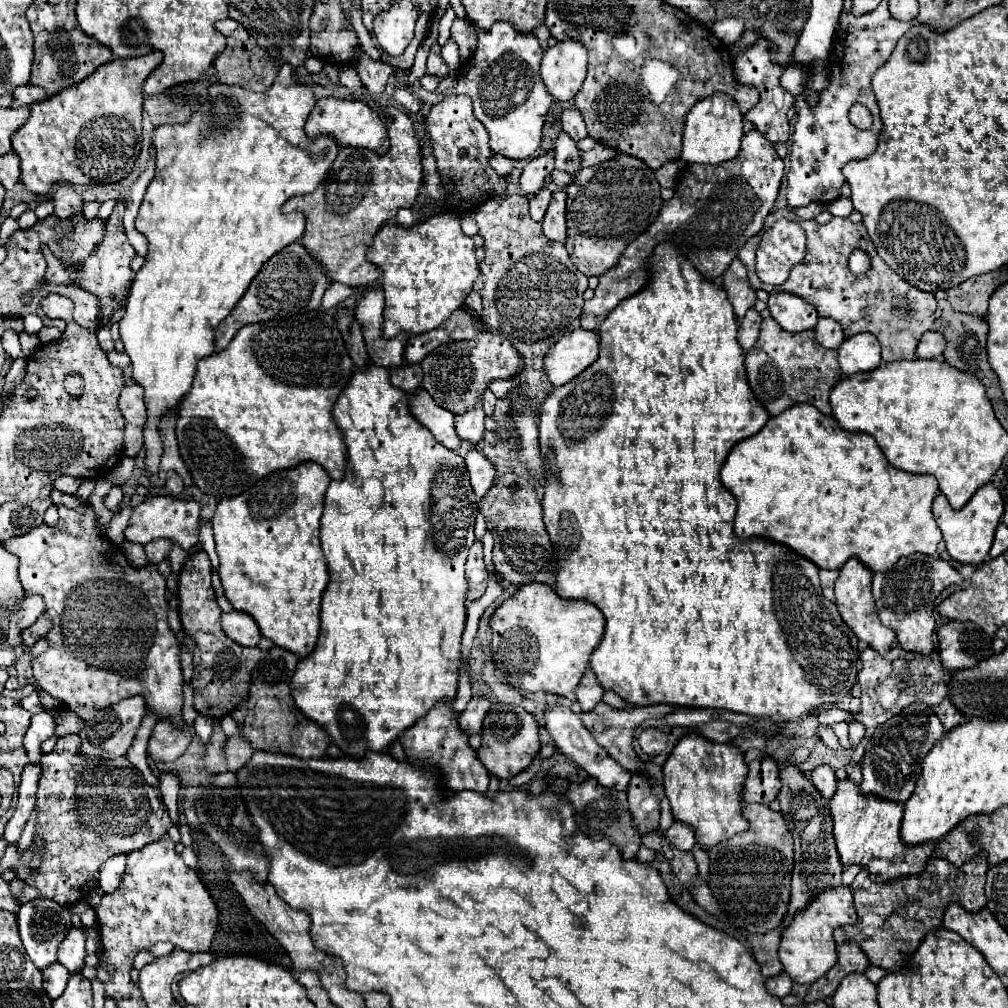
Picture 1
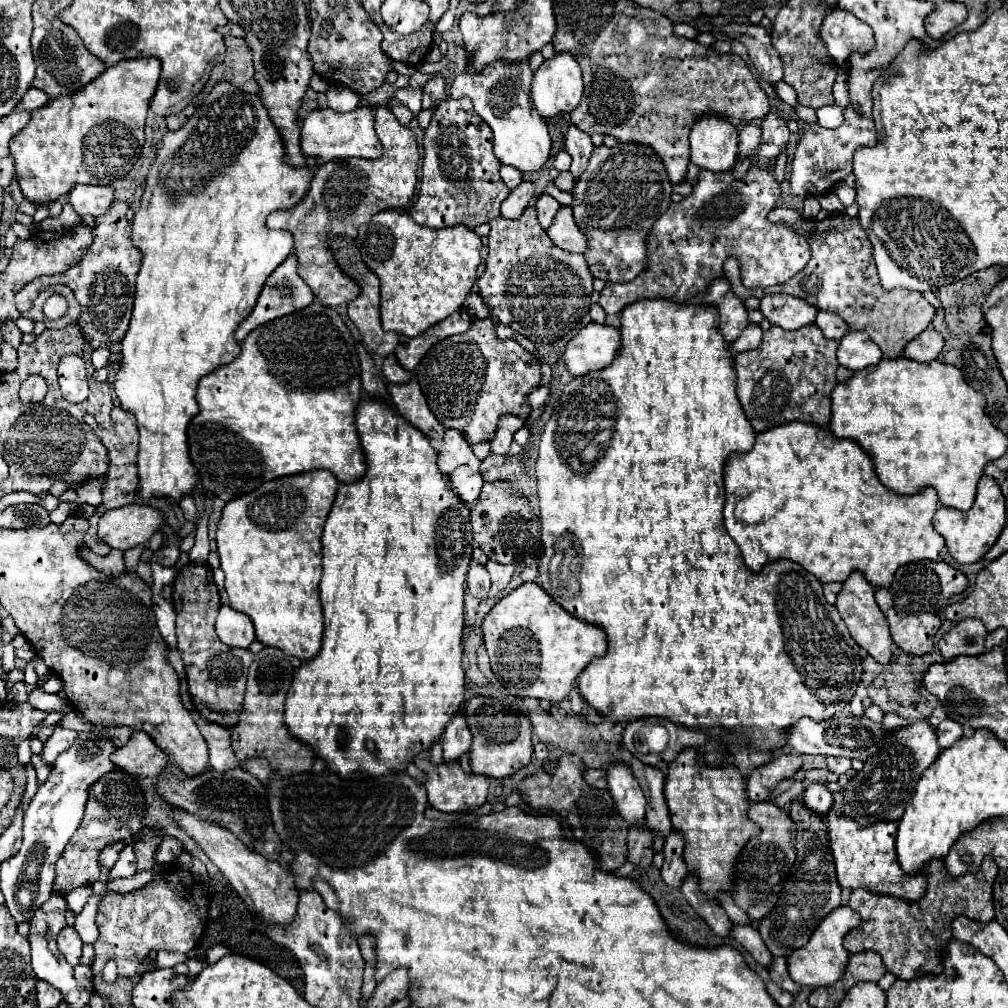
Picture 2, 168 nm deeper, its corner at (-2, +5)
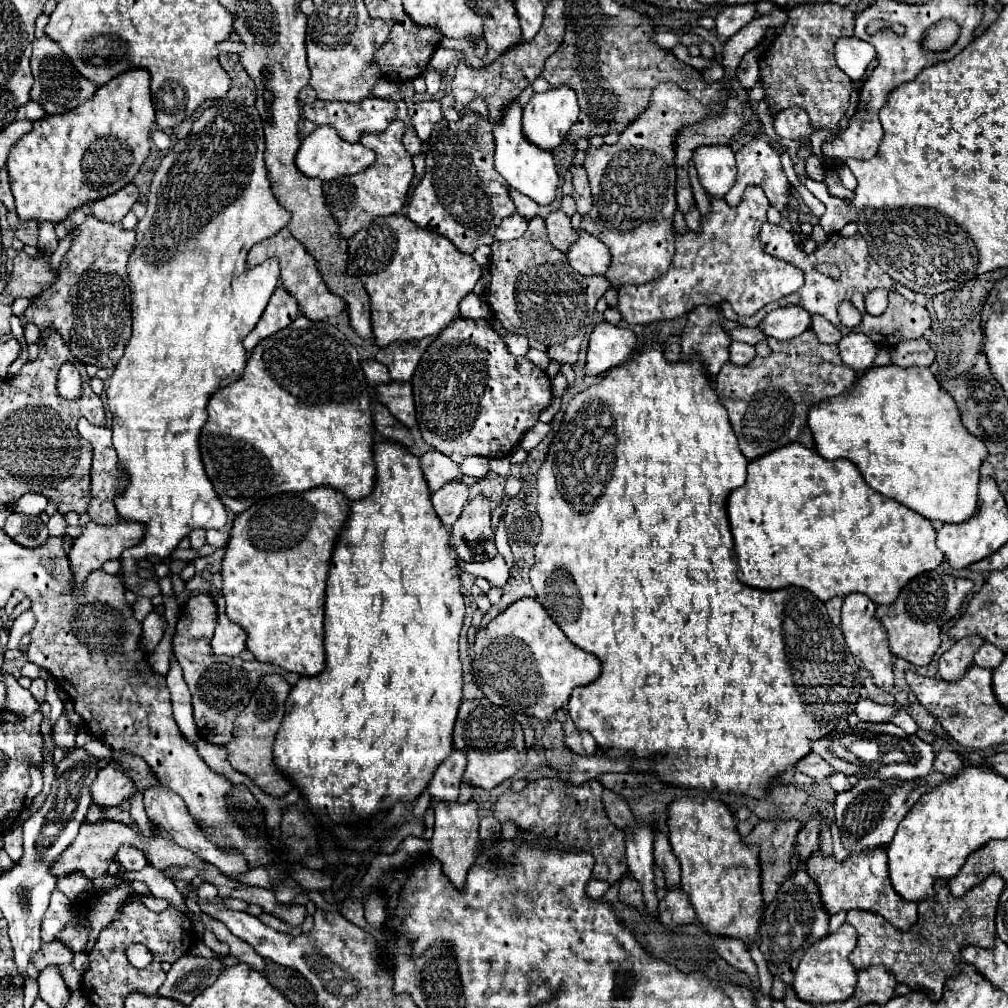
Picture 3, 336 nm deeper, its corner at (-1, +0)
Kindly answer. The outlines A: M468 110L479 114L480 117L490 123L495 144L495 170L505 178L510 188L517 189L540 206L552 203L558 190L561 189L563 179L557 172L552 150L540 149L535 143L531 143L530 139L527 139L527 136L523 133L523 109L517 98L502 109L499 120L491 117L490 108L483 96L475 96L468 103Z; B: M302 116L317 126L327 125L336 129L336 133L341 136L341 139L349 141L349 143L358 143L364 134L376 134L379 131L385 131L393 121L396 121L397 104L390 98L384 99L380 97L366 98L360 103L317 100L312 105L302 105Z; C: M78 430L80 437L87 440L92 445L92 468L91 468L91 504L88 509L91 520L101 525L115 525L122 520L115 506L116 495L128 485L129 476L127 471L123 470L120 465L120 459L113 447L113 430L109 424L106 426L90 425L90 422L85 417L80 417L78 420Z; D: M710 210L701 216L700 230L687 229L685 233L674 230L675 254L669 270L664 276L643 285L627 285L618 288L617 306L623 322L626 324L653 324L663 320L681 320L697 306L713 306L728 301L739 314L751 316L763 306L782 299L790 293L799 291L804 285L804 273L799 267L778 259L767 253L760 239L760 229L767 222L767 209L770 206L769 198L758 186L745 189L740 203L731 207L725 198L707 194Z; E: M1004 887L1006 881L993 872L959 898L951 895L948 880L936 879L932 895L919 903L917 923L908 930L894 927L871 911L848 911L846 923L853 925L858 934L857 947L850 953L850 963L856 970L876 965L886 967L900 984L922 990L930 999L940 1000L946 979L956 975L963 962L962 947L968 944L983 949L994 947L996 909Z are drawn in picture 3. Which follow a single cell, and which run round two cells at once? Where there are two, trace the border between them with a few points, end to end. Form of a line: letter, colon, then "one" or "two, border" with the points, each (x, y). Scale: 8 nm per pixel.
A: one
B: one
C: one
D: one
E: one

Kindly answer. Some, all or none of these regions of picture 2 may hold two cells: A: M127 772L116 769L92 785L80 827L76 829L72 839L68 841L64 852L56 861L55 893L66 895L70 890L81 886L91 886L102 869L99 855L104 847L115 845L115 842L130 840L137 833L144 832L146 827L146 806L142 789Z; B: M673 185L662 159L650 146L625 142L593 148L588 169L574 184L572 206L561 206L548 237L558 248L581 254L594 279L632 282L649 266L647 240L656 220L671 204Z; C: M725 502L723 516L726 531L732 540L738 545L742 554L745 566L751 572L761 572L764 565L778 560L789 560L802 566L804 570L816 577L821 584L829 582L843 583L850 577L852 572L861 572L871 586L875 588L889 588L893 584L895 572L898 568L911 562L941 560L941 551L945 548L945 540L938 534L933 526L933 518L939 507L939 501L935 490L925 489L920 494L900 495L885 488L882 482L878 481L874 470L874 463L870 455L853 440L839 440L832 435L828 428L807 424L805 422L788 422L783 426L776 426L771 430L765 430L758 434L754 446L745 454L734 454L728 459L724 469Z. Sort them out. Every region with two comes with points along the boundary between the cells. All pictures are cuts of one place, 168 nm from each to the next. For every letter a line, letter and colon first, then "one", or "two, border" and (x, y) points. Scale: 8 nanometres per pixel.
A: one
B: two, border (571, 207), (575, 224), (587, 241), (587, 249), (584, 255)
C: one

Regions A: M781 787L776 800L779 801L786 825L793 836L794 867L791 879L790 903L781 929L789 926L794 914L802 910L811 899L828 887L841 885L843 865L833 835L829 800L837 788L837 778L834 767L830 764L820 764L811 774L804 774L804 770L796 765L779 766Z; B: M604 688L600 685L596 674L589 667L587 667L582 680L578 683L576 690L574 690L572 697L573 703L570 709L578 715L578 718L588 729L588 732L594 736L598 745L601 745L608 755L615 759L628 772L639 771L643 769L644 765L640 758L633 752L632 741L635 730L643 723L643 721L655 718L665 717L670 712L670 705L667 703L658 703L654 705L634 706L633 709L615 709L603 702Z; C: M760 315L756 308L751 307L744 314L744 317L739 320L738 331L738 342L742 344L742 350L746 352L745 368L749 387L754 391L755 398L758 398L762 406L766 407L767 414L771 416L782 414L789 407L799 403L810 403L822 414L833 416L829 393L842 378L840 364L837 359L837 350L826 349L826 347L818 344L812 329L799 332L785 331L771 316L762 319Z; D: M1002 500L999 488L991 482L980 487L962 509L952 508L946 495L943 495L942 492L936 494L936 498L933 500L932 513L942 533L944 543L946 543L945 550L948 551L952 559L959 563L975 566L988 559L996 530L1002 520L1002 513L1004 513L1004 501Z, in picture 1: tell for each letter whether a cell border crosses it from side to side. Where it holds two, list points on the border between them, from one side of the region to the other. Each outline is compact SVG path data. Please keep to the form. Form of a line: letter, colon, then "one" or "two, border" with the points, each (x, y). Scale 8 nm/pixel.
A: two, border (808, 775), (815, 788), (828, 800)
B: two, border (573, 699), (582, 710), (586, 711), (592, 710), (602, 701)
C: two, border (763, 319), (760, 323), (756, 342), (746, 352)
D: one

